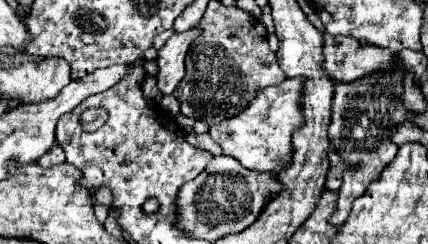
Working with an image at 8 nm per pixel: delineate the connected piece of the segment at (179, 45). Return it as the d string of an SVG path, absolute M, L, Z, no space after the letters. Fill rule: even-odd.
M192 28L182 34L174 34L158 50L158 88L162 94L172 94L178 82L184 78L184 58L190 44L202 34L200 28Z

